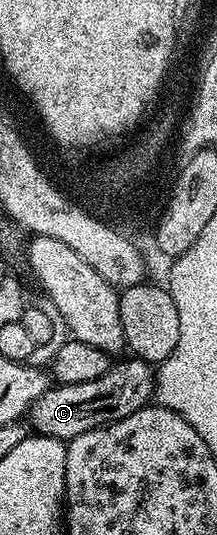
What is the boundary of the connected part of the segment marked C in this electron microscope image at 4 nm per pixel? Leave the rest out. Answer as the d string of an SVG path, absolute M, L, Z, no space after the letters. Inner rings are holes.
M125 356L117 361L96 380L50 385L43 396L35 400L35 404L31 404L27 415L28 425L42 438L68 440L100 426L115 424L123 420L123 416L131 416L131 412L139 412L150 405L155 398L154 367L141 358L132 356Z

